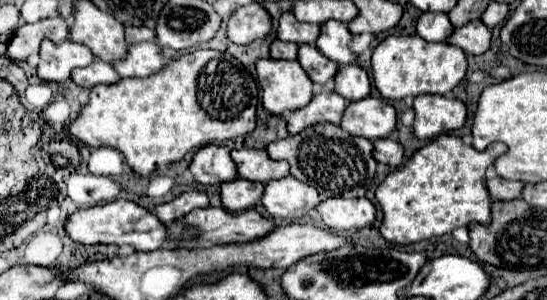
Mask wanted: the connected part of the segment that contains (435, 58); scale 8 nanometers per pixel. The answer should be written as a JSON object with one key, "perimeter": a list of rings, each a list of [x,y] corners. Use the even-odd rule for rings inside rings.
{"perimeter":[[[391,35],[373,51],[373,79],[375,87],[385,99],[405,99],[423,93],[445,95],[457,87],[467,75],[467,59],[463,49],[451,47],[447,43],[429,43],[421,37],[411,35]]]}

